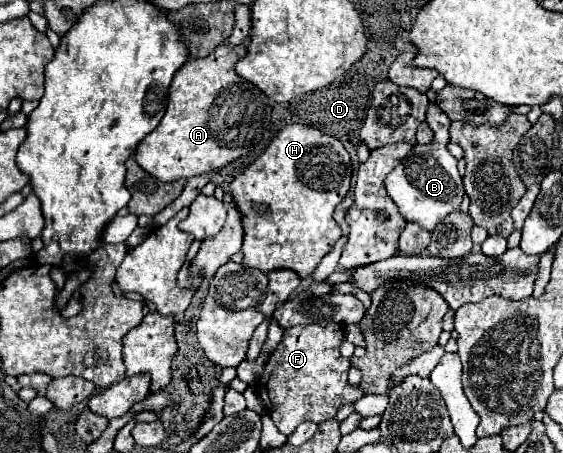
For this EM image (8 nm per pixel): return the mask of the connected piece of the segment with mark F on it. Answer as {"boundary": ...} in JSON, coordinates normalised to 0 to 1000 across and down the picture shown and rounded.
{"boundary":[[[583,713],[583,717],[529,717],[515,722],[504,731],[501,753],[480,784],[469,823],[462,828],[462,841],[455,845],[458,868],[465,868],[469,894],[476,903],[476,916],[483,921],[487,938],[494,943],[497,956],[515,960],[536,929],[558,929],[572,934],[579,925],[590,925],[604,894],[629,890],[632,881],[643,876],[639,854],[618,854],[618,792],[604,784],[604,757],[611,748],[611,726],[607,717]]]}

